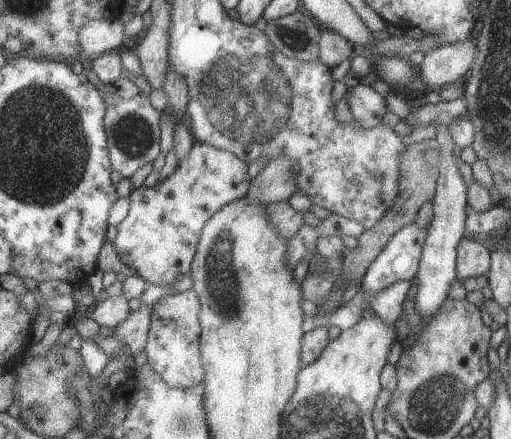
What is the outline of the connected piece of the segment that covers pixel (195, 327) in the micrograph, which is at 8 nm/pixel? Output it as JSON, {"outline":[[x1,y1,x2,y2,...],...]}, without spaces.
{"outline":[[195,289,182,294,166,295,153,305,151,339,147,346,149,363,175,389,189,389,205,380,205,365,201,351,202,309,200,293]]}

